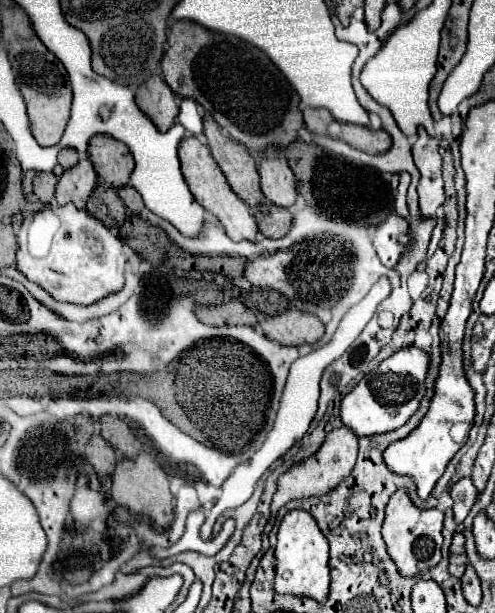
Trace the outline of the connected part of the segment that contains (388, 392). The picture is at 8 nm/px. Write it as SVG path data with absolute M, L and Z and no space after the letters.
M404 347L392 357L382 361L372 373L364 375L362 381L342 399L342 423L350 427L358 437L370 437L388 433L402 427L420 407L426 393L426 373L430 367L430 355L418 347Z

